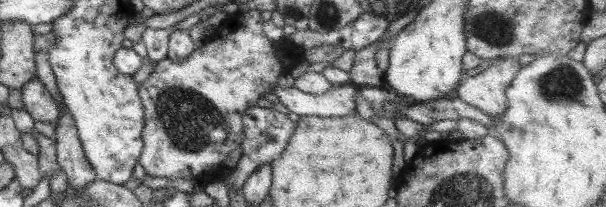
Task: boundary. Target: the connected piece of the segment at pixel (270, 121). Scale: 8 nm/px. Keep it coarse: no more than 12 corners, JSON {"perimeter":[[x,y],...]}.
{"perimeter":[[275,108],[243,113],[242,155],[228,176],[240,188],[272,164],[297,122]]}

